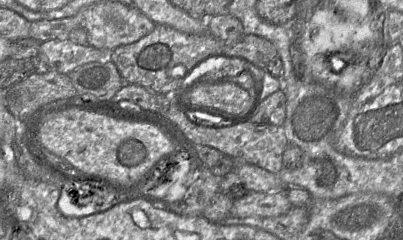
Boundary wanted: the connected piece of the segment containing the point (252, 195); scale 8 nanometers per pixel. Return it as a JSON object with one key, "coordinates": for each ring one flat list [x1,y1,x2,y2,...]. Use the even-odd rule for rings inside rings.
{"coordinates":[[285,187,268,193,248,192,233,200,230,216,235,217,277,217,286,214,293,207,287,198]]}

